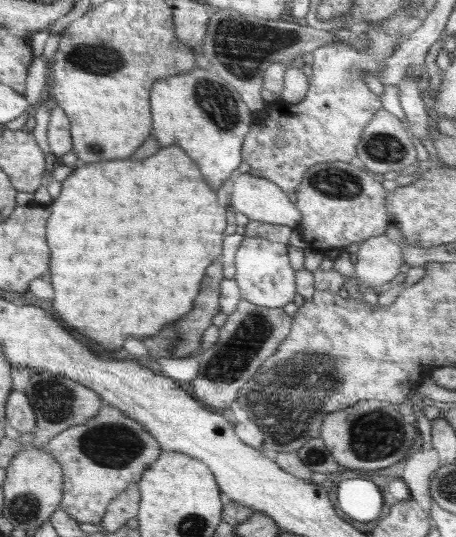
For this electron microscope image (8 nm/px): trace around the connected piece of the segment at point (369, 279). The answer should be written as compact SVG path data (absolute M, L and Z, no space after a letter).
M384 233L360 244L354 265L356 278L370 288L391 283L403 266L401 245Z

